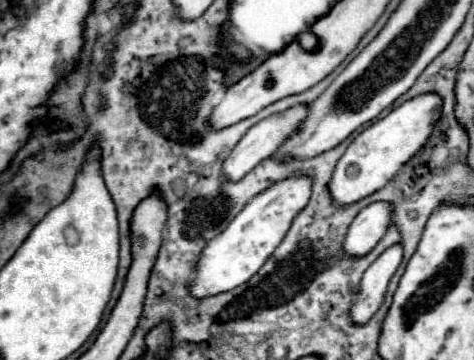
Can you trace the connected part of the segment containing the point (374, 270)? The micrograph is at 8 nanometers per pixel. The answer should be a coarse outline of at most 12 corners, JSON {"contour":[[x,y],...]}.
{"contour":[[403,245],[385,249],[363,273],[351,309],[367,323],[383,305],[387,285],[403,259]]}

